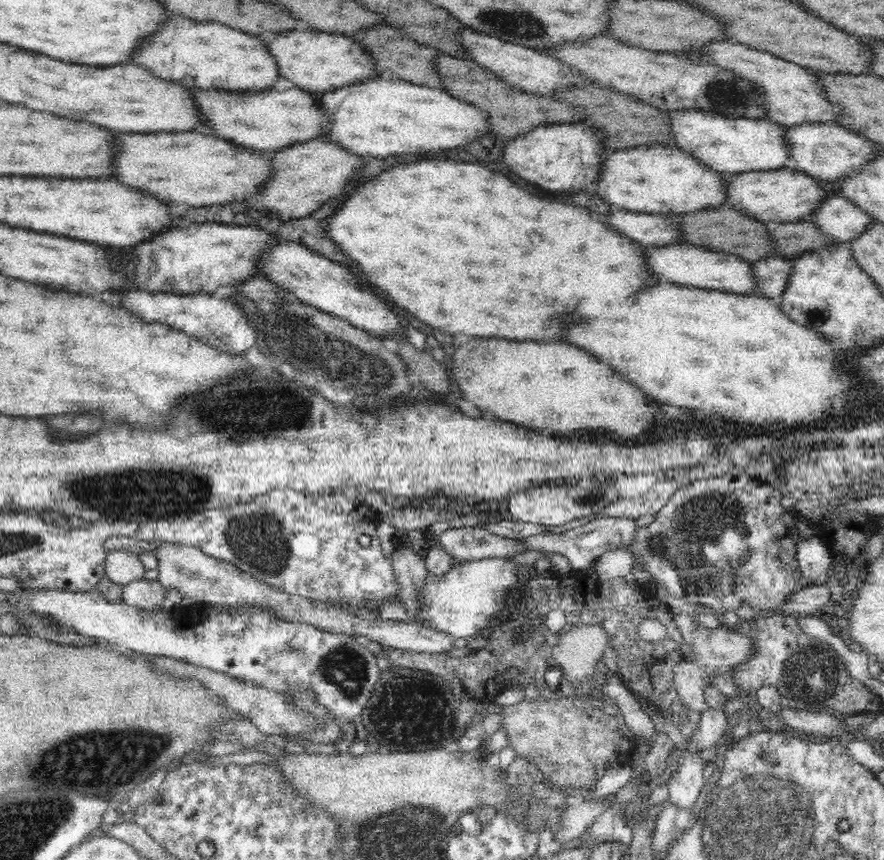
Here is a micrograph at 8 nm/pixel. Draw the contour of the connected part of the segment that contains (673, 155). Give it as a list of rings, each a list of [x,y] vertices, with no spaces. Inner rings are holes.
[[[654,144],[652,147],[611,152],[603,164],[601,177],[597,180],[597,194],[612,207],[623,210],[685,215],[715,209],[726,203],[726,176],[680,147]]]

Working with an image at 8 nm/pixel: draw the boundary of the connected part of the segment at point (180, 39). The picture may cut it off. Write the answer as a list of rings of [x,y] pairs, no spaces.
[[[177,13],[173,16],[134,50],[127,63],[145,66],[157,76],[201,89],[259,91],[272,88],[283,78],[275,56],[269,51],[268,36],[242,32],[220,23],[198,22]]]

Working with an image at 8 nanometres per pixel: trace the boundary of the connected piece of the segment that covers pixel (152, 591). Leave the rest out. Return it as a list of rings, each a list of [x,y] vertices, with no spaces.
[[[140,579],[123,585],[123,602],[144,610],[156,611],[162,607],[167,589],[157,579]]]

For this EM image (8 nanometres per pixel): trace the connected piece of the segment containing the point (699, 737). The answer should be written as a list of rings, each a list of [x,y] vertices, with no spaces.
[[[708,708],[702,713],[700,728],[694,736],[694,743],[700,751],[710,749],[726,732],[731,721],[726,717],[722,708]]]

